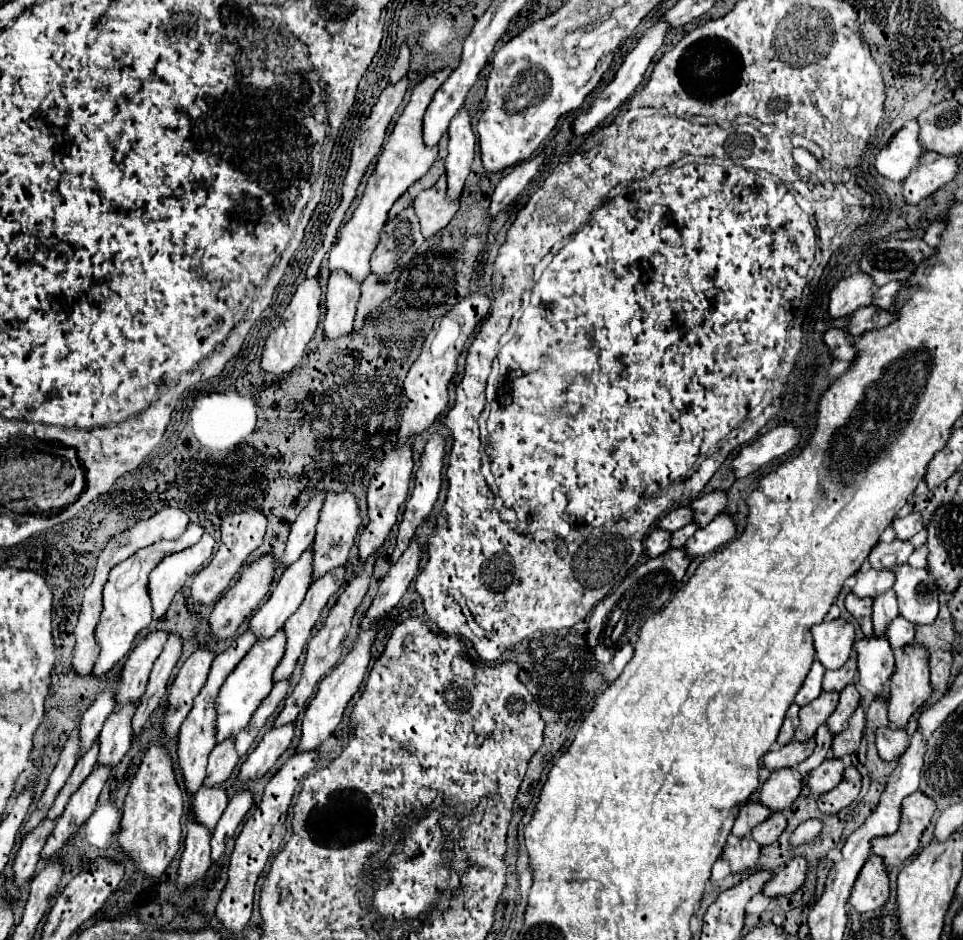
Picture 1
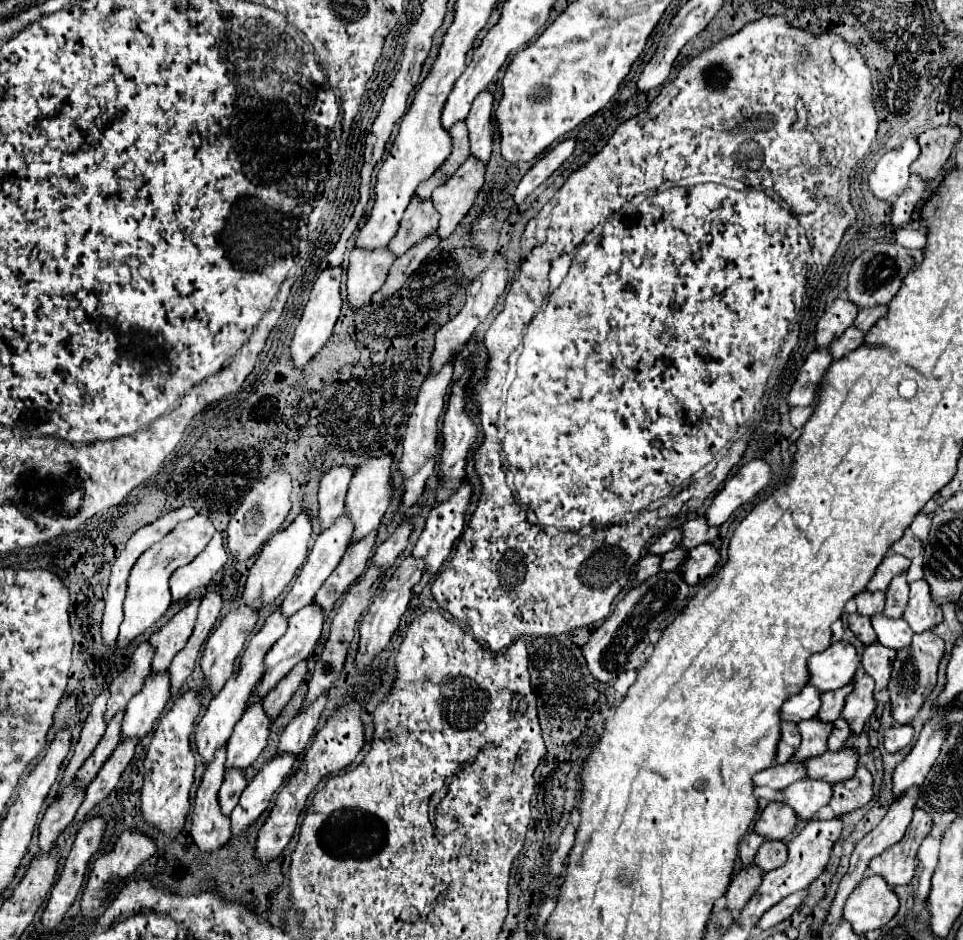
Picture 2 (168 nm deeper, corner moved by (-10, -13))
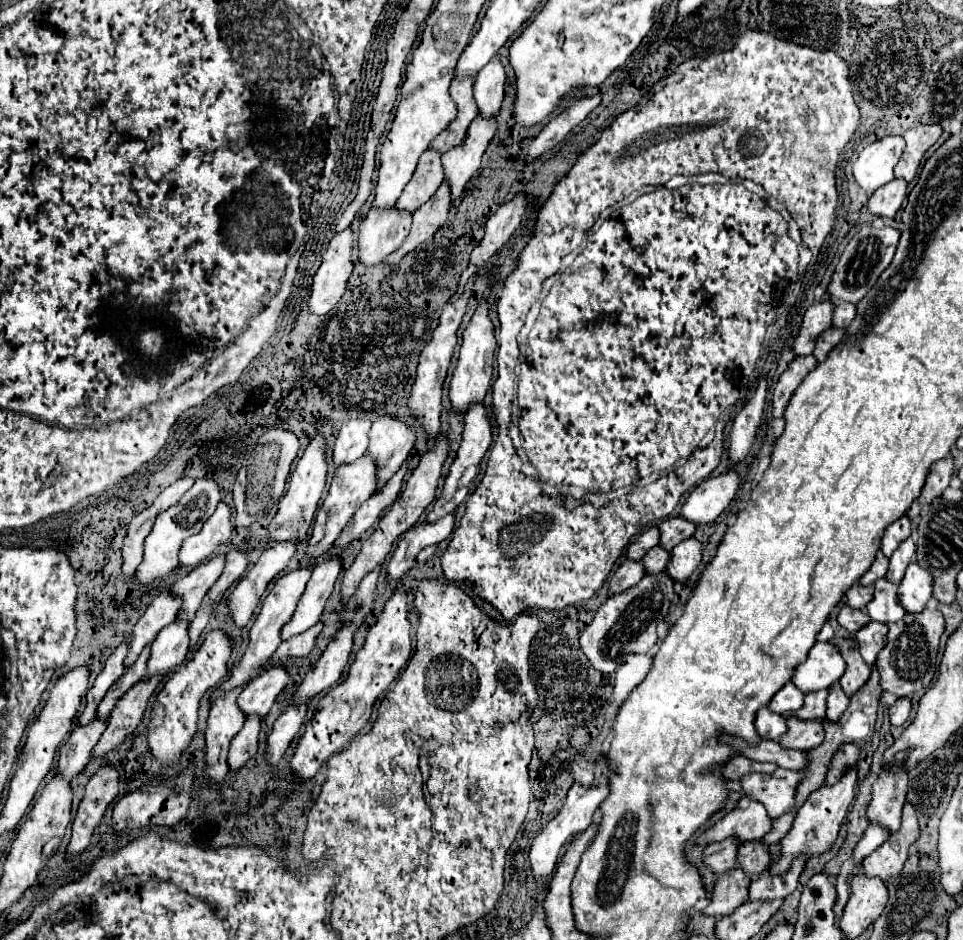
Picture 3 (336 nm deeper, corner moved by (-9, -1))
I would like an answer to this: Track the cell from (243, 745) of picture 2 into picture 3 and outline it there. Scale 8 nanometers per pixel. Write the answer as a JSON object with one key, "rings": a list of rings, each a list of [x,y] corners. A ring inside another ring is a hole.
{"rings":[[[267,667],[263,671],[263,677],[257,677],[255,681],[251,681],[239,695],[237,705],[243,711],[245,717],[259,717],[259,721],[263,721],[271,709],[271,705],[275,703],[275,697],[283,691],[283,687],[287,685],[289,675],[283,667]]]}

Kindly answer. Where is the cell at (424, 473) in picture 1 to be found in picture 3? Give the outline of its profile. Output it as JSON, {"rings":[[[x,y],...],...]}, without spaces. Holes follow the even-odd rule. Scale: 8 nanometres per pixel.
{"rings":[[[481,303],[479,309],[475,311],[473,319],[469,321],[467,329],[463,331],[463,343],[459,349],[457,367],[455,367],[451,383],[449,383],[449,399],[451,399],[455,415],[465,417],[465,413],[471,409],[471,405],[483,401],[483,397],[489,389],[489,381],[491,381],[495,345],[497,345],[497,341],[495,341],[495,333],[493,333],[493,323],[487,315],[487,305]]]}

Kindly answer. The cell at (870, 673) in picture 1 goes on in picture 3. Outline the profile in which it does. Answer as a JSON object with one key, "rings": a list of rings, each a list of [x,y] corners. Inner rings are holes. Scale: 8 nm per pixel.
{"rings":[[[869,621],[863,629],[857,631],[855,639],[861,647],[863,659],[867,661],[869,667],[873,667],[879,651],[885,647],[885,641],[887,641],[887,625],[877,623],[877,621]]]}

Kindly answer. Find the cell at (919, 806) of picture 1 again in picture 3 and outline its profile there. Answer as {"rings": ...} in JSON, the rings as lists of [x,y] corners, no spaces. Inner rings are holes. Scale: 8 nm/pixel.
{"rings":[[[905,803],[903,807],[903,823],[897,833],[891,833],[889,839],[879,845],[871,855],[863,859],[863,869],[865,875],[869,877],[879,877],[883,881],[895,877],[901,873],[905,861],[907,861],[907,849],[913,841],[919,837],[919,823],[917,823],[917,813],[911,803]]]}

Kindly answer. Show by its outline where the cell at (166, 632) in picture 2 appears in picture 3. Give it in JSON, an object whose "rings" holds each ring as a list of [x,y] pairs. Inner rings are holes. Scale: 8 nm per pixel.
{"rings":[[[217,555],[211,561],[195,567],[189,575],[179,579],[171,587],[171,593],[181,599],[181,609],[179,609],[177,617],[193,621],[193,617],[201,605],[203,595],[217,581],[217,577],[223,571],[223,565],[225,565],[225,555]]]}

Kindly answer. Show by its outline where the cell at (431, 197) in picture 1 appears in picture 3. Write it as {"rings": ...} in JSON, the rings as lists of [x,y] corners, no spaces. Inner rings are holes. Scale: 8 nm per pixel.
{"rings":[[[475,117],[469,125],[467,137],[463,145],[457,145],[455,149],[447,151],[441,157],[445,181],[449,183],[451,201],[459,199],[463,189],[467,187],[467,181],[473,177],[473,173],[479,169],[482,157],[497,131],[495,121],[483,121],[483,117]]]}

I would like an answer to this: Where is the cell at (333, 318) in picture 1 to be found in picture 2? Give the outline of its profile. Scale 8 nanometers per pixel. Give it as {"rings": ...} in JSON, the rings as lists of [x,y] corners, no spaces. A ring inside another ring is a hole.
{"rings":[[[354,247],[350,253],[350,267],[346,277],[346,291],[348,301],[354,309],[368,305],[372,295],[382,287],[386,281],[388,269],[394,263],[392,251],[384,249],[362,249]]]}

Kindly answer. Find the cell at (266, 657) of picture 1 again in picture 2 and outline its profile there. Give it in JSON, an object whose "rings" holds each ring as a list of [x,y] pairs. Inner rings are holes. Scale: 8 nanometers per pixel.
{"rings":[[[312,601],[312,605],[306,605],[304,609],[296,611],[292,617],[290,617],[290,625],[288,625],[288,631],[274,643],[274,647],[268,651],[266,655],[266,671],[264,671],[264,677],[260,681],[260,689],[256,689],[256,695],[254,699],[250,699],[250,703],[254,701],[260,701],[266,697],[266,693],[302,659],[306,659],[312,651],[312,647],[316,645],[316,641],[320,639],[320,633],[322,633],[322,625],[324,625],[324,611],[320,609],[320,605],[316,605],[316,601]]]}

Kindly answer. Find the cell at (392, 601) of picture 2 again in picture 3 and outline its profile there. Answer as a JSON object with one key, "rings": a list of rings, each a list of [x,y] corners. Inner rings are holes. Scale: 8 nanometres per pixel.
{"rings":[[[451,513],[443,517],[443,521],[421,523],[419,527],[409,529],[387,563],[387,583],[399,583],[413,569],[419,551],[423,551],[429,545],[437,545],[439,541],[445,541],[451,535],[453,525],[455,517]]]}

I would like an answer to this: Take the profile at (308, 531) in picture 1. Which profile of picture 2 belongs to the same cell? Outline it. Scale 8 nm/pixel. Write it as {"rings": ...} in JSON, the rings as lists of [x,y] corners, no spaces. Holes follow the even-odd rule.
{"rings":[[[338,465],[338,467],[332,467],[328,473],[324,473],[320,481],[320,491],[318,491],[322,529],[330,527],[336,521],[336,517],[344,513],[344,497],[352,475],[354,475],[354,469],[348,465]]]}

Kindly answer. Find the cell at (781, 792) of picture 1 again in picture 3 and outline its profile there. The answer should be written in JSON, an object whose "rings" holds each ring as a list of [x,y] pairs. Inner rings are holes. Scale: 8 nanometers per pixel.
{"rings":[[[751,801],[747,809],[733,809],[717,825],[713,825],[701,839],[699,845],[717,843],[725,837],[739,837],[743,843],[765,837],[773,827],[773,819],[767,815],[759,801]]]}

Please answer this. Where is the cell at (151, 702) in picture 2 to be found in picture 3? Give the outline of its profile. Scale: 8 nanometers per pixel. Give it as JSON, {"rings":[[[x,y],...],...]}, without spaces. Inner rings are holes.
{"rings":[[[175,619],[167,625],[151,645],[151,657],[147,661],[145,677],[169,677],[175,673],[175,667],[181,665],[187,657],[187,621]]]}

